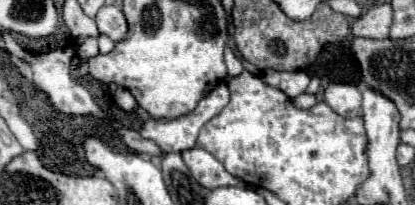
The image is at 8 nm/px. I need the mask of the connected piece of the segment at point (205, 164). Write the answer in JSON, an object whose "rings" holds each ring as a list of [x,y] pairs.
{"rings":[[[193,147],[181,153],[185,165],[189,167],[191,175],[195,177],[195,181],[199,181],[199,185],[203,185],[205,189],[217,189],[223,185],[235,185],[235,187],[245,187],[247,183],[233,177],[231,173],[225,171],[225,167],[205,149],[201,147]]]}

